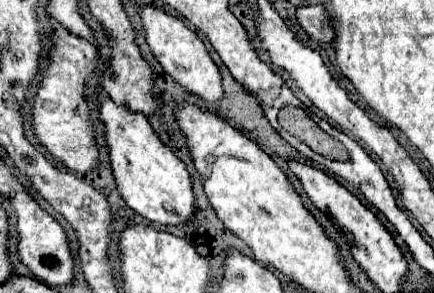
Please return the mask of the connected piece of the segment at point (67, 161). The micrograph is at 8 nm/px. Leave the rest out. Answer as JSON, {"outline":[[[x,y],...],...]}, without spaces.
{"outline":[[[49,19],[53,25],[53,45],[49,51],[49,65],[43,79],[33,95],[31,127],[37,141],[67,169],[77,173],[87,173],[97,167],[99,149],[93,139],[93,127],[89,121],[87,101],[83,97],[85,79],[93,73],[97,63],[97,49],[89,41],[69,33],[61,23]]]}

